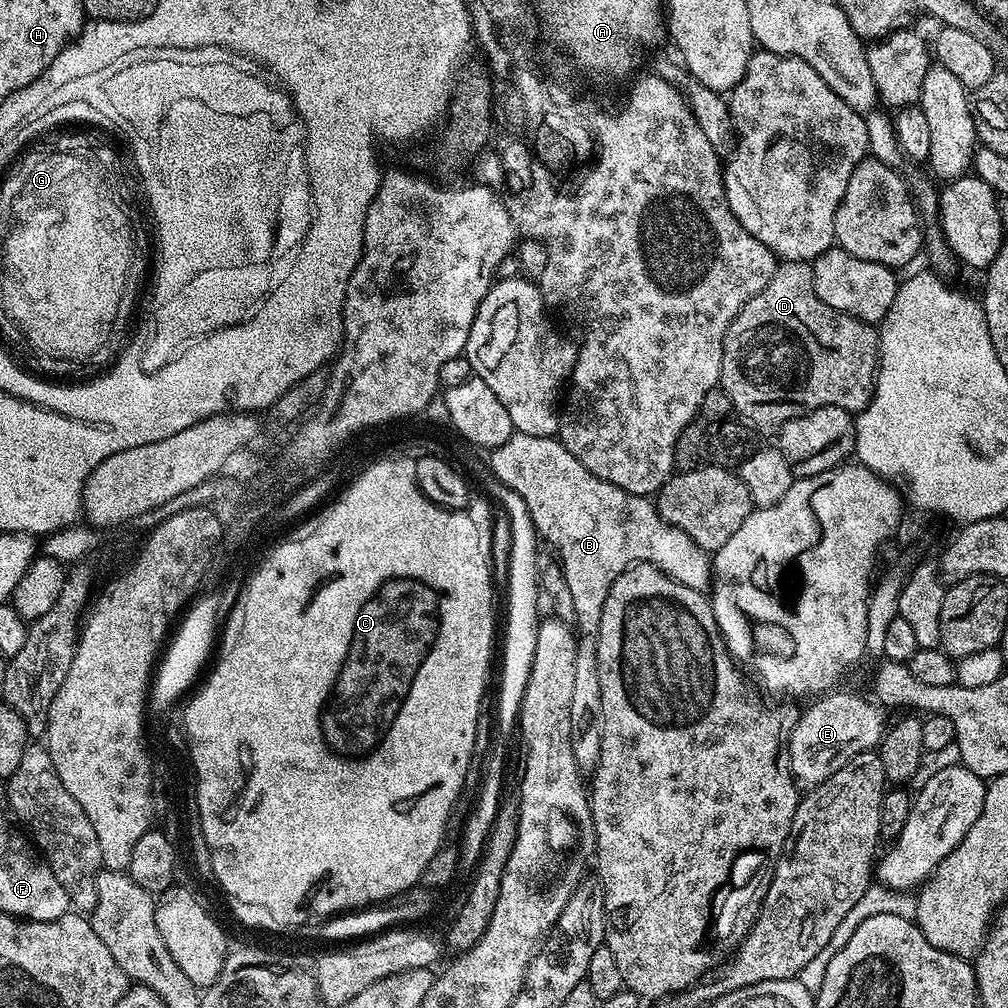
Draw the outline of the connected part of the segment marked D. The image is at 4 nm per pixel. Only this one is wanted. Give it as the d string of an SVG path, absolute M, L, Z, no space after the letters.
M786 260L777 263L770 282L730 322L724 335L719 387L753 429L779 430L786 422L822 406L863 412L876 390L879 366L879 331L826 306L814 290L809 261Z

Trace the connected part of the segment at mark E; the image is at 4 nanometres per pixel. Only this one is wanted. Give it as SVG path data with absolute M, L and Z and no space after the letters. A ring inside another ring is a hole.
M836 691L813 699L813 704L793 726L792 737L786 740L786 760L792 763L791 775L797 781L805 780L808 786L815 786L830 778L834 770L842 770L842 766L846 766L854 754L875 749L886 731L885 713L871 699L863 700L852 692Z

